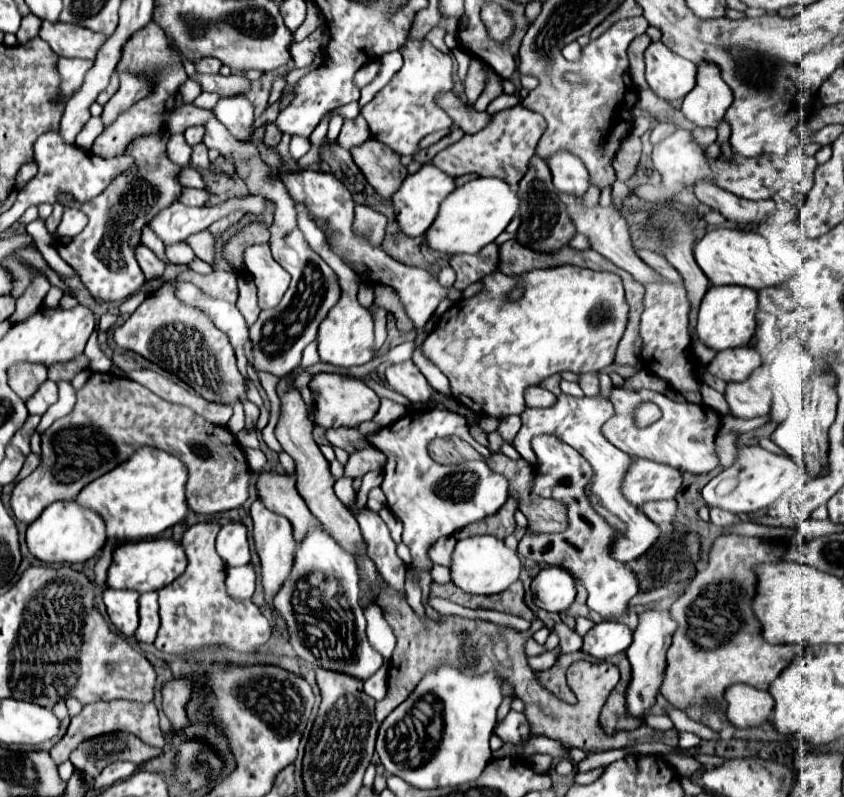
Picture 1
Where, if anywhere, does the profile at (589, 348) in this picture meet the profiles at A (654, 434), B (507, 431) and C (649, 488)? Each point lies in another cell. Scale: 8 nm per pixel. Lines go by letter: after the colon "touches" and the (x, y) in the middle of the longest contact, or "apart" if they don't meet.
A: apart
B: touches (510, 415)
C: apart

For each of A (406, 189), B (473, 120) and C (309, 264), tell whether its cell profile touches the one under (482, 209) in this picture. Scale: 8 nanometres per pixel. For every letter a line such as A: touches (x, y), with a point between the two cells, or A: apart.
A: touches (438, 211)
B: apart
C: apart

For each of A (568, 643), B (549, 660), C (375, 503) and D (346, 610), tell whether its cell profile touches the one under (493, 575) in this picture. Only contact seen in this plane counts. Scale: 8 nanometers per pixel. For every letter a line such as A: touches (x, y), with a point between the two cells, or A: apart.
A: apart
B: apart
C: apart
D: apart

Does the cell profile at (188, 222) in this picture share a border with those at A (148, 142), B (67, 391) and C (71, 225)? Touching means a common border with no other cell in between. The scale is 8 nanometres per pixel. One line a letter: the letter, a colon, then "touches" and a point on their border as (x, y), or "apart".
A: touches (163, 210)
B: apart
C: apart

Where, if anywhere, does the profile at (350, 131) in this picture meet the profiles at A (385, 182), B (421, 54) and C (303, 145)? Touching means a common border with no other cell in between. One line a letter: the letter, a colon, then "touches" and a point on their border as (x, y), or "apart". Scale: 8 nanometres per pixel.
A: touches (360, 145)
B: touches (366, 124)
C: apart

